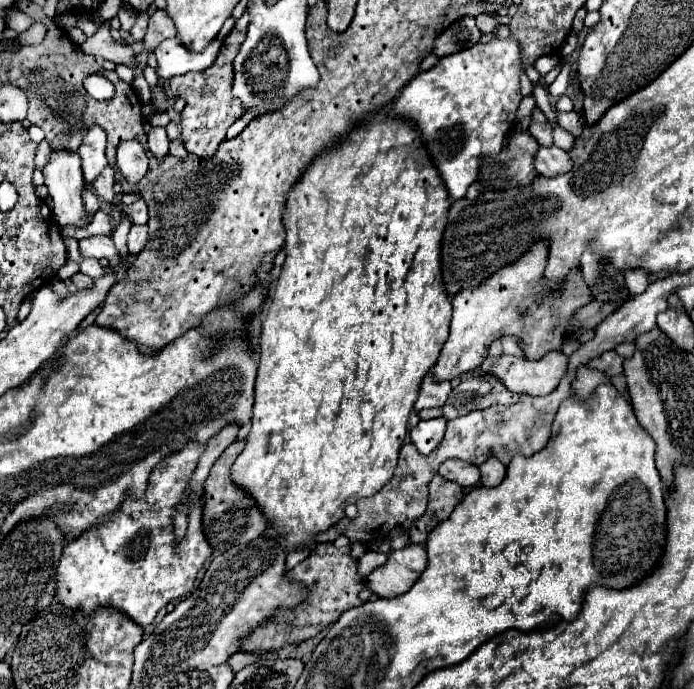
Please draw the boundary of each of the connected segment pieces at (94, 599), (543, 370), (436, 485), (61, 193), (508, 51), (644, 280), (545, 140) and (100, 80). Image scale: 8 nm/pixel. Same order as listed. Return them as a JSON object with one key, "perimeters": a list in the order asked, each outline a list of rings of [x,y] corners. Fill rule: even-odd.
{"perimeters":[[[[191,441],[181,451],[175,451],[165,459],[161,459],[157,467],[151,471],[147,481],[147,491],[141,499],[127,497],[113,515],[103,517],[81,537],[71,539],[65,545],[63,557],[57,569],[57,595],[55,595],[63,605],[73,609],[79,607],[85,615],[89,615],[97,607],[119,607],[119,611],[127,613],[135,623],[145,627],[153,623],[157,611],[165,607],[169,601],[173,601],[173,597],[179,599],[193,589],[199,569],[203,567],[205,559],[209,559],[213,553],[201,525],[203,521],[201,511],[205,505],[203,497],[199,497],[189,511],[189,529],[183,539],[177,539],[173,533],[173,515],[175,515],[177,503],[185,505],[185,501],[189,501],[189,481],[203,451],[205,451],[205,445]]],[[[551,351],[545,359],[529,361],[525,357],[497,357],[485,377],[499,379],[509,391],[519,395],[549,395],[567,371],[567,357],[561,351]]],[[[435,475],[433,481],[429,483],[429,507],[427,507],[425,515],[421,519],[417,519],[417,523],[413,523],[413,527],[409,531],[411,543],[423,545],[427,541],[427,535],[453,513],[453,509],[461,503],[461,499],[463,499],[461,487]]],[[[51,151],[43,167],[45,185],[53,199],[53,215],[59,225],[87,227],[81,193],[87,187],[81,171],[81,157],[75,151]]],[[[515,37],[497,39],[489,43],[477,43],[465,51],[453,53],[451,57],[439,59],[439,63],[413,77],[399,97],[391,105],[391,113],[397,117],[405,117],[417,125],[421,131],[425,145],[439,167],[443,181],[447,185],[451,199],[463,199],[469,185],[479,177],[481,161],[495,159],[503,147],[503,141],[513,125],[513,117],[517,115],[517,107],[523,99],[519,91],[519,79],[521,79],[521,43]]],[[[639,268],[628,269],[625,270],[623,273],[626,274],[625,275],[626,287],[629,290],[629,292],[634,296],[643,293],[647,286],[649,285],[647,275],[641,275],[645,274],[645,272]]],[[[541,109],[533,111],[531,125],[529,125],[531,135],[541,143],[541,147],[551,147],[553,145],[553,127],[549,125],[547,117],[541,113]]],[[[89,75],[85,81],[85,91],[93,97],[93,99],[99,99],[99,101],[107,101],[115,95],[115,87],[109,79],[105,79],[103,75]]]]}

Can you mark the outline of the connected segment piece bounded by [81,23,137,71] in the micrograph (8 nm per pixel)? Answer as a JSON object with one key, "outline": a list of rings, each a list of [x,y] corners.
{"outline":[[[103,23],[101,29],[81,45],[81,51],[85,51],[87,55],[109,59],[117,65],[127,65],[133,71],[137,69],[137,53],[129,45],[123,45],[111,37],[109,23]]]}

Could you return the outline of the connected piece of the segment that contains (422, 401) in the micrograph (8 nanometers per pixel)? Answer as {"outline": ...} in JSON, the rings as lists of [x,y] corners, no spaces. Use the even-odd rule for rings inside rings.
{"outline":[[[429,373],[421,385],[419,399],[415,403],[415,411],[419,413],[421,409],[427,409],[427,407],[443,407],[449,393],[451,393],[451,383],[449,381],[435,381],[433,373]]]}

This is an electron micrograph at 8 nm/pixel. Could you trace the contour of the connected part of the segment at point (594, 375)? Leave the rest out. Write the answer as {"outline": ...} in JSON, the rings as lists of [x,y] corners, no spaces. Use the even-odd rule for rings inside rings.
{"outline":[[[579,367],[577,379],[573,381],[573,393],[583,399],[583,397],[591,395],[597,385],[607,383],[607,381],[609,381],[609,377],[601,375],[601,371],[589,371],[587,367]]]}

